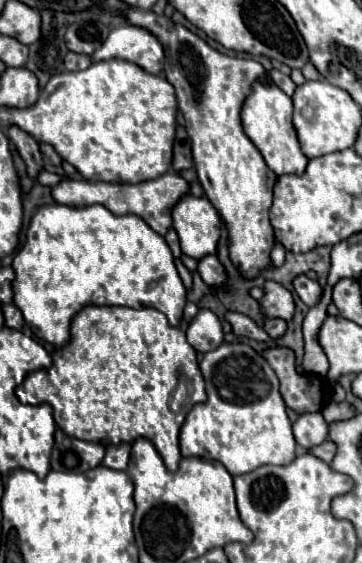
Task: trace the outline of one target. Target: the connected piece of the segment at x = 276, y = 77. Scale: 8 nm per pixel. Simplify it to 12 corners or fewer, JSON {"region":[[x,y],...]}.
{"region":[[271,70],[271,80],[287,94],[293,96],[293,80],[279,72]]}

